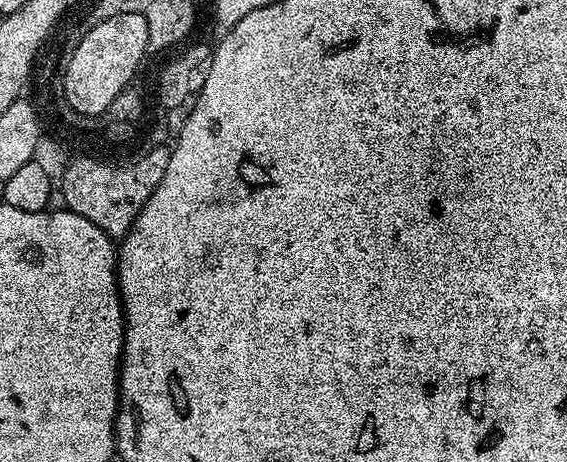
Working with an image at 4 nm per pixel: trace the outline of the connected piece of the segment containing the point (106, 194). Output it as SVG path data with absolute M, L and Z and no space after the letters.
M150 147L146 159L141 160L136 167L128 168L98 163L89 154L83 154L78 160L70 159L59 181L63 194L67 194L68 211L87 218L87 222L95 222L95 226L99 226L99 230L109 236L125 237L143 210L147 198L151 198L155 186L163 182L163 174L167 174L169 153L168 147Z

